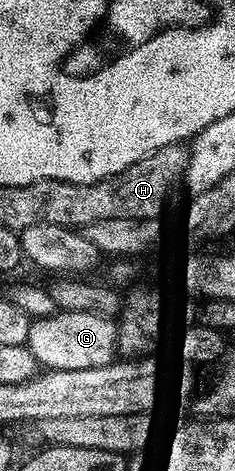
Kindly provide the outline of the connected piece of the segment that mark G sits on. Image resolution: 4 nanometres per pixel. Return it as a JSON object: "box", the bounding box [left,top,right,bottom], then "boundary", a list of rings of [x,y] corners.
{"box":[27,312,118,371],"boundary":[[[62,312],[48,316],[46,319],[35,319],[30,328],[27,346],[36,362],[49,371],[96,369],[98,366],[108,365],[113,361],[118,344],[117,325],[109,318],[89,312]]]}

